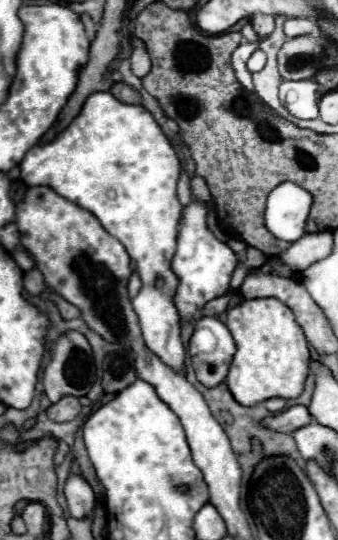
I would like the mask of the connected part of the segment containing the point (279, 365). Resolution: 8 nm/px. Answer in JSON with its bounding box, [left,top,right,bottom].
[225,299,311,407]

